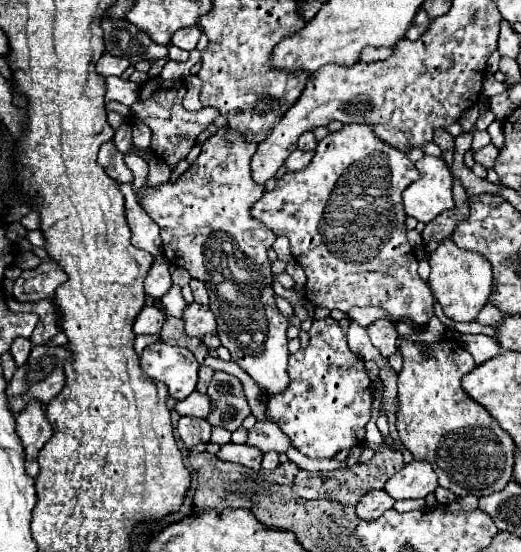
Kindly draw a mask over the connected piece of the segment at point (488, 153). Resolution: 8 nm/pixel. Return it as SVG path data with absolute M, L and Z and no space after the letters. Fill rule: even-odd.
M489 143L489 145L487 145L487 147L483 147L481 151L475 151L475 153L473 153L475 161L477 161L477 163L481 163L483 167L493 167L493 163L495 163L497 155L499 155L499 149L497 149L493 143Z

